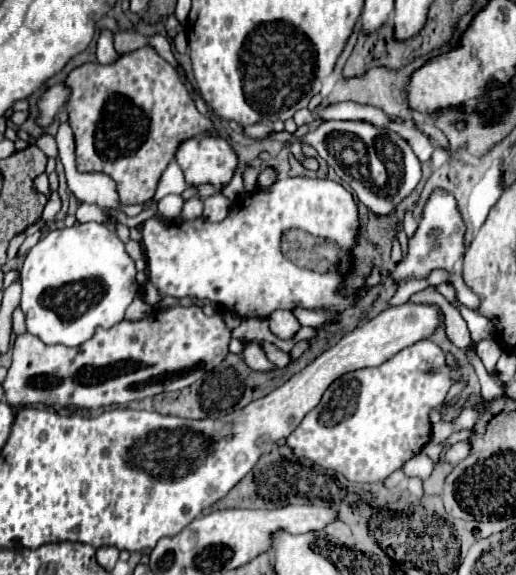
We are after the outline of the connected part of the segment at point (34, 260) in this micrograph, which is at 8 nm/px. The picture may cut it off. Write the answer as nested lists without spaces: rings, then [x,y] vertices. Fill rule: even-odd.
[[[79,223],[73,227],[63,227],[49,231],[41,241],[27,253],[21,267],[21,309],[25,313],[27,331],[37,335],[47,345],[67,345],[77,347],[93,337],[97,327],[113,327],[123,319],[125,309],[139,291],[135,279],[135,263],[127,255],[123,241],[113,229],[99,223]]]

